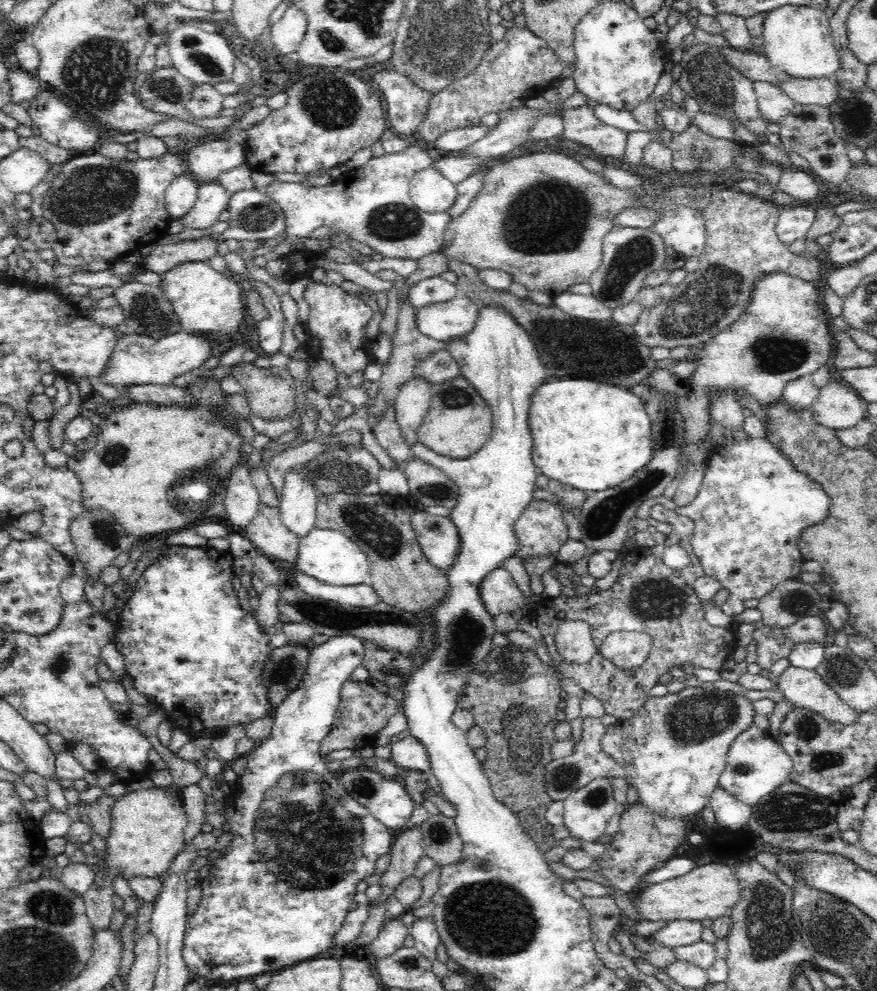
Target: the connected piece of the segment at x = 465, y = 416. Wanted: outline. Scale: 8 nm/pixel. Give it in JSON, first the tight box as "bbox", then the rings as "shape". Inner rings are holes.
{"bbox":[417,376,492,460],"shape":[[[462,376],[436,384],[431,404],[417,432],[417,440],[442,456],[465,460],[478,452],[492,436],[492,410],[480,393]]]}

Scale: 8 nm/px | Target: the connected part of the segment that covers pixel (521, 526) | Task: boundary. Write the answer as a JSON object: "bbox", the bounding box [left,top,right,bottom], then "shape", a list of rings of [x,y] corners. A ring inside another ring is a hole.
{"bbox":[514,499,568,562],"shape":[[[532,499],[514,523],[517,538],[515,556],[528,562],[536,556],[549,556],[558,552],[568,538],[568,525],[556,503]]]}

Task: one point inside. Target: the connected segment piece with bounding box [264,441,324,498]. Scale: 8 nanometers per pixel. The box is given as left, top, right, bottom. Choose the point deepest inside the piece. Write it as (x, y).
(288, 458)

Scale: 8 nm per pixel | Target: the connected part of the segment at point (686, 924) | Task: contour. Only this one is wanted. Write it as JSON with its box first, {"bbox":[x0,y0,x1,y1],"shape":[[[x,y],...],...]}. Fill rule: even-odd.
{"bbox":[648,921,702,948],"shape":[[[669,921],[666,926],[656,930],[648,939],[666,948],[688,946],[700,941],[702,921]]]}

